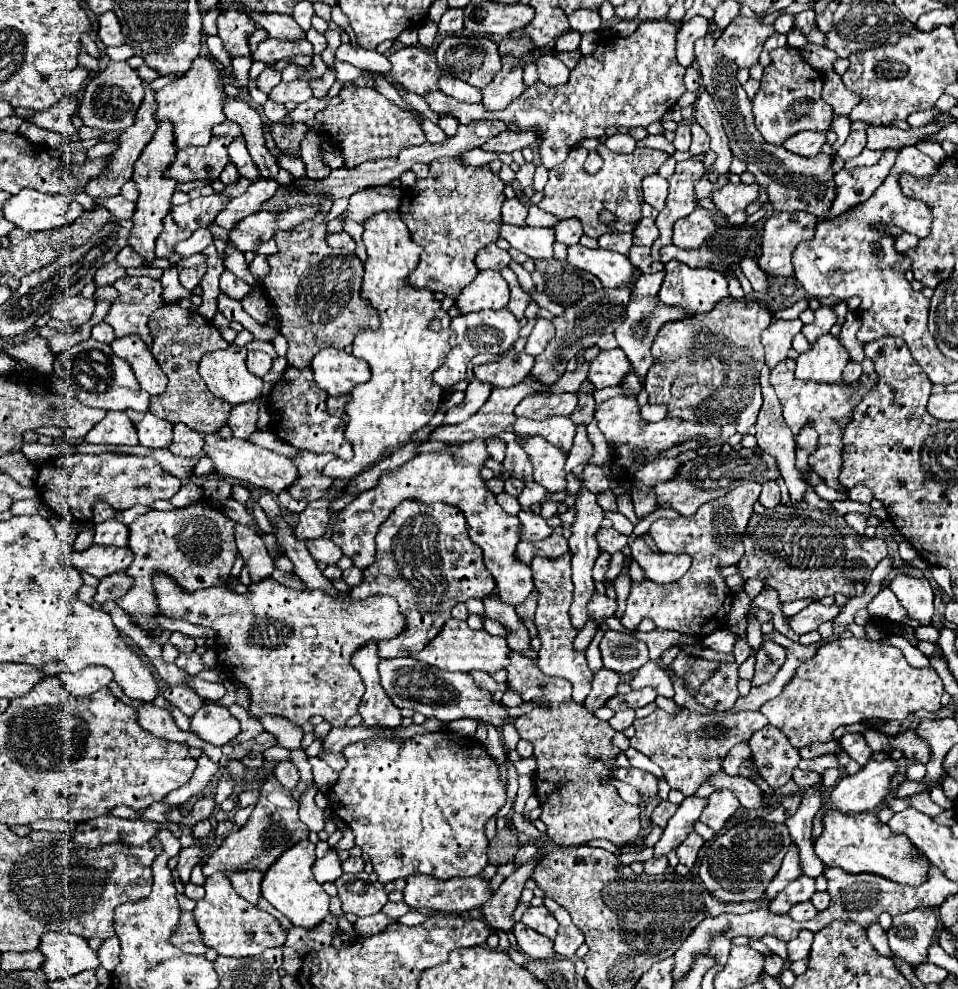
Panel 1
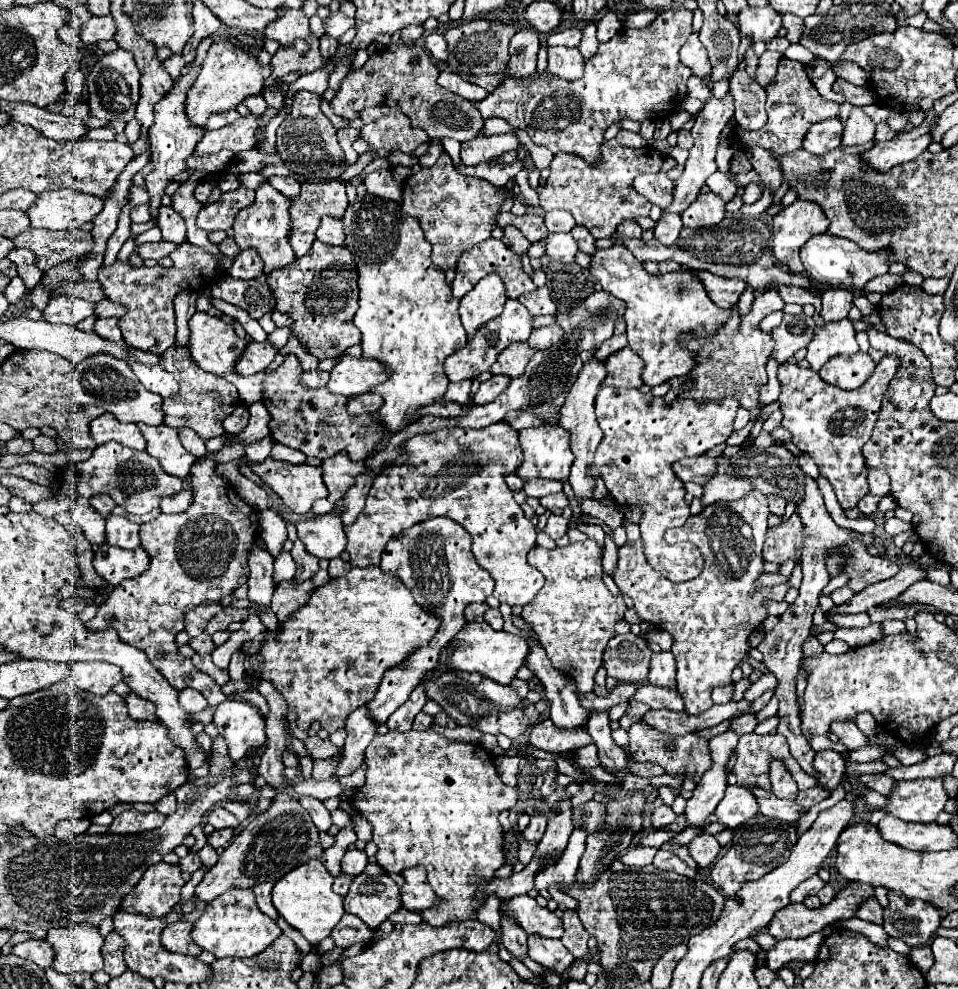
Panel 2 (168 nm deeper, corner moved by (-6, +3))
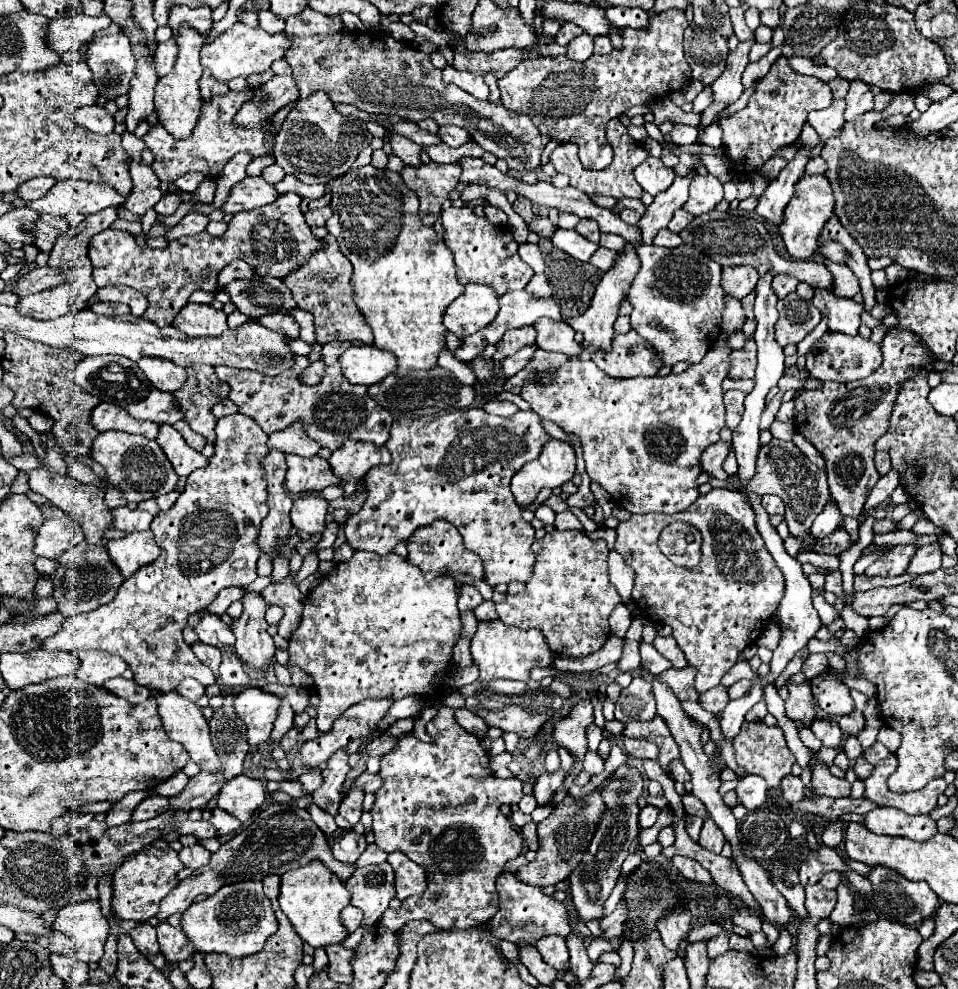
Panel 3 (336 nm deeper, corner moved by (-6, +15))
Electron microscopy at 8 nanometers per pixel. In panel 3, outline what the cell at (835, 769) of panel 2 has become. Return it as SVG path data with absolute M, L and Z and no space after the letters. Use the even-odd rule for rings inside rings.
M816 718L810 728L812 728L814 736L822 742L822 746L826 746L826 748L840 746L840 742L842 742L842 730L838 728L838 724Z

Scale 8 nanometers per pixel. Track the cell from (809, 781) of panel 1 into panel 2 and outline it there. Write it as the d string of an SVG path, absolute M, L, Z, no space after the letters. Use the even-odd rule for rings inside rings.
M744 734L744 736L740 736L740 742L738 742L738 746L736 746L736 764L734 764L734 768L732 768L732 774L734 774L736 780L738 780L738 786L744 786L744 788L762 788L762 790L770 792L772 786L770 786L768 774L770 774L770 762L772 762L772 758L784 762L786 770L792 774L792 778L796 780L796 784L798 784L800 790L812 788L812 786L816 784L816 780L814 780L812 776L808 776L808 774L800 768L800 764L796 764L796 760L788 754L788 744L786 744L786 740L784 740L782 734L766 734L766 736Z

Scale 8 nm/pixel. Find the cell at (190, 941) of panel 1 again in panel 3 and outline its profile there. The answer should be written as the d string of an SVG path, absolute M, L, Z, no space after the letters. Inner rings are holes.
M160 922L156 932L158 932L160 952L168 962L188 960L194 954L194 946L190 944L190 940L182 928L174 928L168 922Z

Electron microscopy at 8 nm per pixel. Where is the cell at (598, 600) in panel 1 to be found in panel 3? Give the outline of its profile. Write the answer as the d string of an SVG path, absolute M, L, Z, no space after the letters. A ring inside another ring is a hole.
M566 530L552 532L532 544L532 552L536 556L534 576L526 584L526 590L516 596L508 596L508 600L496 604L498 618L504 624L516 628L542 628L542 634L550 646L550 650L558 656L585 657L602 648L604 640L610 636L608 618L610 612L622 602L618 590L608 580L608 546L606 540L592 540L584 532Z

